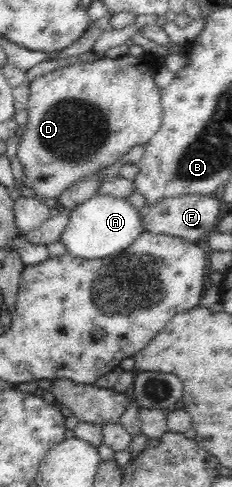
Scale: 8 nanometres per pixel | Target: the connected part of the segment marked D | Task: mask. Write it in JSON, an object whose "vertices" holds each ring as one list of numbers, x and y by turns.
{"vertices":[[128,53,116,59,76,62,28,83,28,123,17,150,24,166,23,185,30,187,39,199,57,198,75,181,113,165,135,145,145,144,163,120,161,90,154,84,156,69,147,55,132,57]]}

